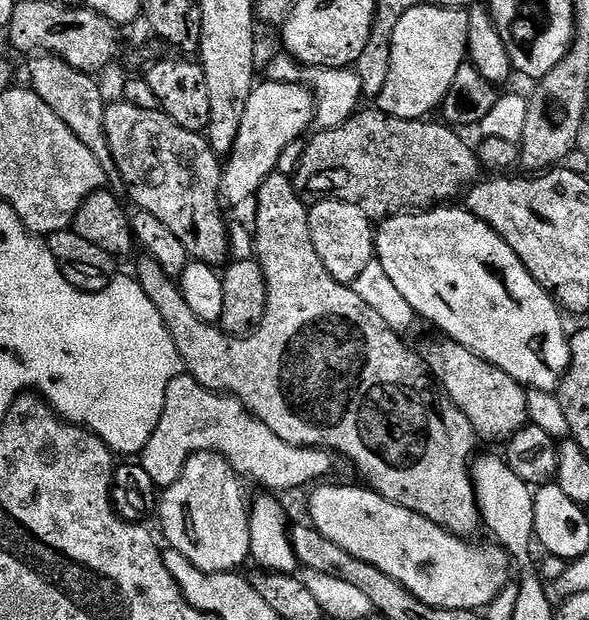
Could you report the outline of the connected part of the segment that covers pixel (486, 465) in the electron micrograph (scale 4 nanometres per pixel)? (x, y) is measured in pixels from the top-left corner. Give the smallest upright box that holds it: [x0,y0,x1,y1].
[471,455,537,566]

